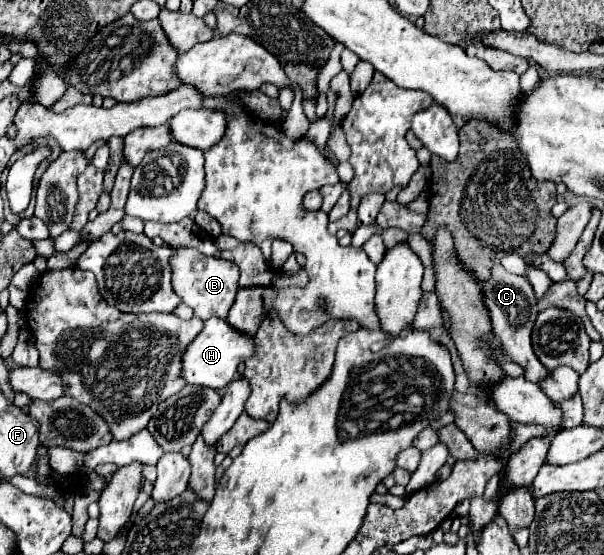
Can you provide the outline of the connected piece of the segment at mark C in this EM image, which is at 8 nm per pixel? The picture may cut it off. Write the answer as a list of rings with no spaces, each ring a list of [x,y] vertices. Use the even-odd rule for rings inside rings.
[[[499,263],[491,269],[489,279],[481,283],[481,291],[483,291],[485,309],[489,311],[489,317],[491,317],[493,333],[501,341],[507,357],[511,357],[515,363],[525,367],[525,379],[527,381],[539,383],[547,375],[547,369],[543,367],[543,363],[535,357],[535,353],[531,349],[531,327],[533,327],[535,317],[539,313],[537,311],[537,297],[533,293],[531,283],[525,277],[507,273],[503,269],[503,265]]]

